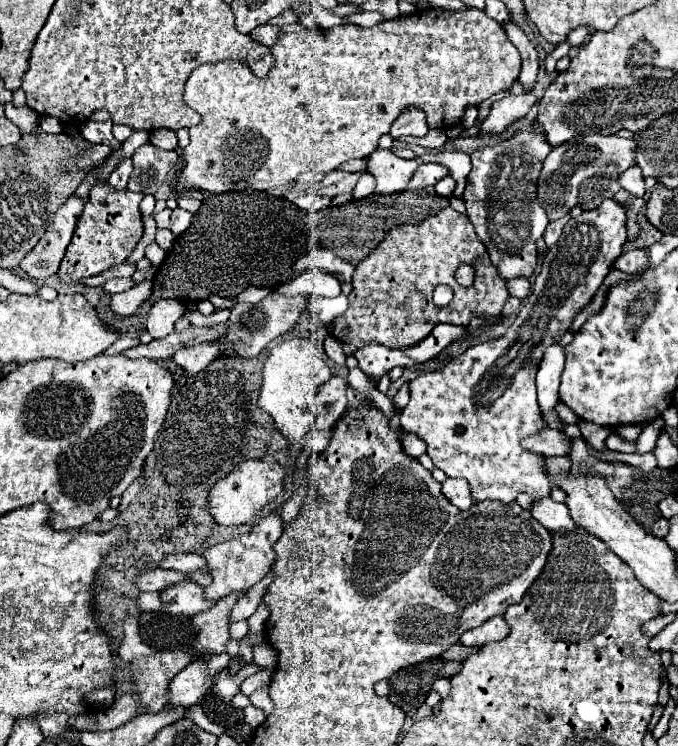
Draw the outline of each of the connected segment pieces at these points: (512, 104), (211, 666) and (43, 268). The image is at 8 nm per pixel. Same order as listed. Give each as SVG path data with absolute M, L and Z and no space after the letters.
M532 92L522 94L522 96L506 96L506 98L494 102L488 118L480 124L480 134L488 134L488 136L502 134L514 122L524 118L530 112L530 108L534 106L534 102L536 102L536 96Z
M218 654L208 662L192 662L180 670L168 686L168 704L166 708L188 708L200 702L200 698L210 690L212 678L224 670L230 662L230 656Z
M74 194L64 202L64 206L60 206L54 222L40 238L38 246L18 266L22 274L26 274L32 280L46 280L48 276L58 272L60 260L64 258L64 252L74 236L74 220L82 214L82 208L84 200Z

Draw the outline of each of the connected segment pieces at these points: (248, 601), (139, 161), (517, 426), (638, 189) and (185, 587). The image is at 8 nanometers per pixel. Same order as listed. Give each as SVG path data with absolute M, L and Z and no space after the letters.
M268 572L268 574L264 576L264 580L260 580L254 588L248 590L246 596L242 596L242 598L236 602L236 606L234 606L232 612L230 612L230 618L232 618L234 622L250 618L250 616L256 612L258 602L260 602L262 594L266 592L266 588L268 588L268 584L270 584L272 580L274 580L274 572Z
M152 144L140 146L134 156L134 172L130 176L128 188L132 192L156 194L156 190L164 184L168 172L172 168L182 168L182 160L174 150L162 150Z
M604 200L596 210L582 212L578 218L568 220L560 240L546 250L542 260L542 272L536 278L524 308L516 316L508 332L498 340L488 340L472 346L462 356L446 364L444 370L420 374L410 386L410 402L400 414L400 428L404 432L416 434L426 442L426 454L432 458L434 466L444 470L446 476L466 478L470 484L472 500L500 500L510 504L520 492L534 496L536 500L550 496L548 480L540 468L542 456L526 452L520 440L542 432L544 424L540 420L540 408L536 402L536 372L544 350L550 344L560 342L562 334L570 330L574 316L590 304L602 280L608 276L612 262L620 256L626 242L626 208L616 200Z
M636 164L630 166L628 170L624 170L618 176L618 184L624 190L628 190L630 194L638 196L638 198L644 198L644 194L646 194L646 190L644 190L644 176L642 176L642 172L640 172L640 168Z
M182 582L160 594L162 594L162 602L164 602L164 612L184 614L184 616L196 616L196 614L212 608L218 602L218 600L206 600L204 588L196 582Z

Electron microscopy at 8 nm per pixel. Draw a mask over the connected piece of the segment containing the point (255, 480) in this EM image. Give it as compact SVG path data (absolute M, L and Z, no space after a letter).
M248 460L242 462L232 474L228 474L224 480L220 480L208 496L208 506L210 514L214 516L216 524L224 526L240 526L256 518L256 514L278 494L284 490L284 478L286 478L286 468L278 462L266 462L266 460Z

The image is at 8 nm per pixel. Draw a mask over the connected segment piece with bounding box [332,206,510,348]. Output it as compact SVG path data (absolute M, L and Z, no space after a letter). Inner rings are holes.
M450 206L424 220L420 226L406 224L388 232L370 256L356 266L352 286L348 310L334 320L332 336L356 348L368 344L382 344L388 348L414 346L440 322L468 326L474 316L498 316L510 296L506 282L498 276L498 268L490 264L486 246L478 240L470 218L458 214ZM460 264L470 264L474 268L474 280L478 280L476 288L458 286L454 274ZM438 284L446 284L454 290L452 302L442 308L432 302L432 292Z

